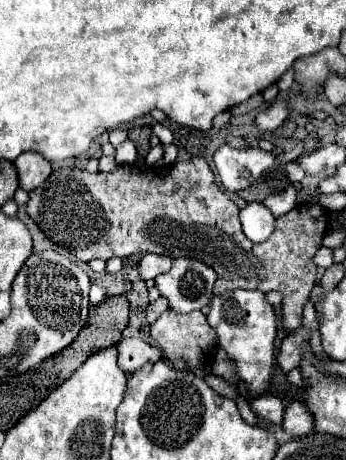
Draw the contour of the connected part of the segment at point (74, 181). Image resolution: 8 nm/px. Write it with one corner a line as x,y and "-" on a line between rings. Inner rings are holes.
204,158
176,162
174,166
166,168
168,170
150,168
148,172
134,164
126,164
126,166
116,166
116,170
110,174
104,172
90,174
88,170
76,170
76,168
56,170
44,184
40,184
36,190
30,192
30,202
26,206
26,212
36,224
66,224
66,226
72,224
72,228
68,226
68,232
64,232
64,236
58,240
62,246
68,246
70,252
80,262
90,262
94,258
110,260
114,256
128,258
134,254
162,254
168,258
182,256
182,258
196,258
216,270
217,280
213,288
215,294
224,294
226,290
238,290
238,288
260,290
260,292
282,290
283,328
285,332
294,332
299,328
302,324
302,306
308,300
312,288
316,286
316,266
312,258
316,250
322,246
322,238
326,232
324,210
316,204
296,206
294,210
290,210
290,214
276,218
280,224
275,226
274,234
271,234
264,244
252,244
242,232
238,218
240,208
216,186
214,174
-
56,192
70,192
70,194
66,194
66,198
62,196
60,202
54,198

